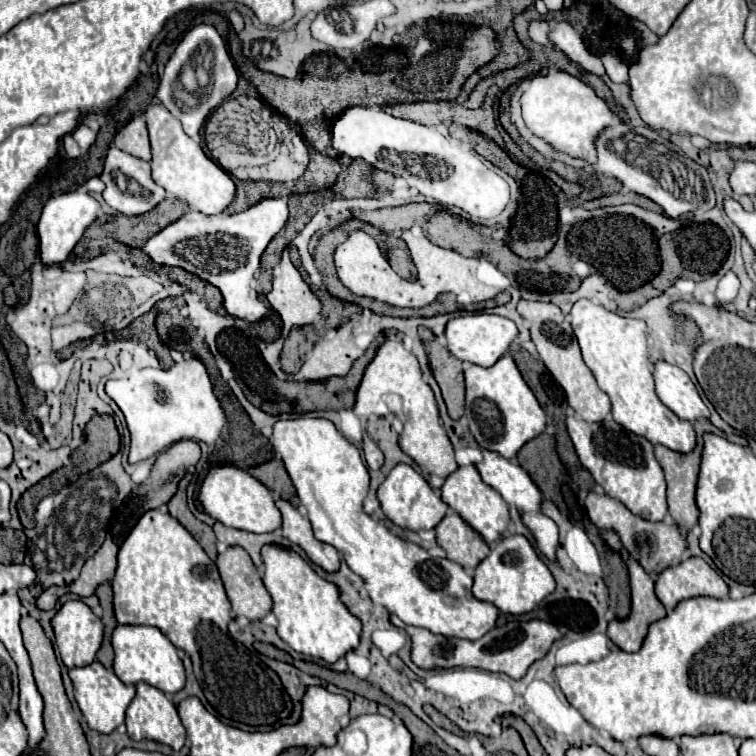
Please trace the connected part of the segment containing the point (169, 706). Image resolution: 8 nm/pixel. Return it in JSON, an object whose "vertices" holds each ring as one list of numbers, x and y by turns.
{"vertices":[[144,682,136,684,136,698,132,700,132,704,126,710,126,726,128,726,128,736,132,740,154,740,160,744,168,744,172,750,180,750,184,746,186,740,186,730,178,718,176,706,166,698,164,692,160,692,158,688,152,688]]}

